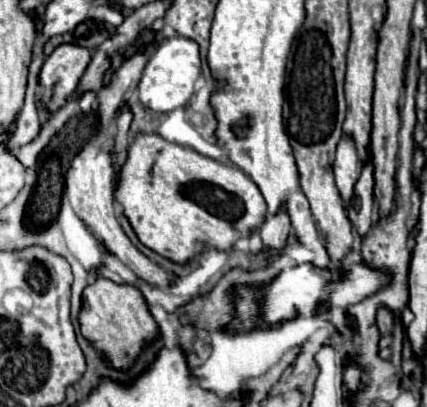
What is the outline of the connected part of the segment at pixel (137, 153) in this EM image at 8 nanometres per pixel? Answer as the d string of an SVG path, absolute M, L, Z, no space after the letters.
M157 133L133 137L113 193L139 241L175 263L195 257L201 243L229 251L239 237L249 235L265 219L267 211L257 185L241 169L169 143Z

